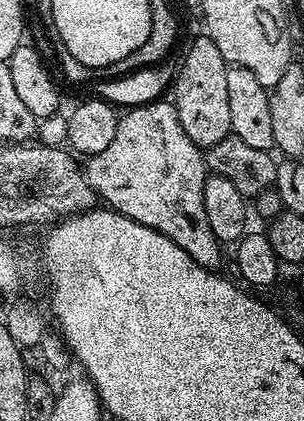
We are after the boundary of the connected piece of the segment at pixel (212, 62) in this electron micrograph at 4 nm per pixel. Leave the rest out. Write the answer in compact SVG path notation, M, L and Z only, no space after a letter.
M199 34L190 44L190 49L186 52L186 57L182 60L182 65L178 64L172 83L172 103L176 114L180 118L180 126L184 126L184 134L192 138L192 142L203 150L211 148L216 142L220 142L225 136L231 135L230 111L228 107L228 74L226 59L220 50L216 50L216 42L212 42L210 37Z

